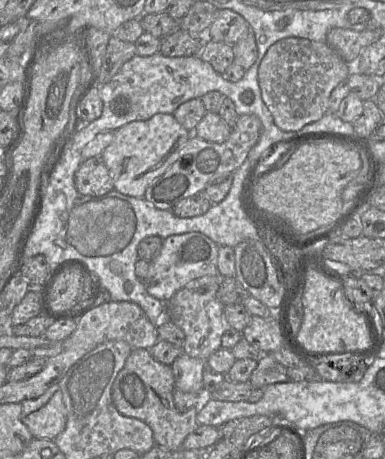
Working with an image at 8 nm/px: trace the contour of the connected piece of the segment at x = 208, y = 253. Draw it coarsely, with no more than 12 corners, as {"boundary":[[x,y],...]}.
{"boundary":[[200,232],[165,238],[147,292],[167,303],[219,274],[219,246]]}

